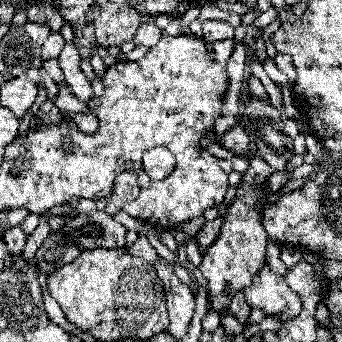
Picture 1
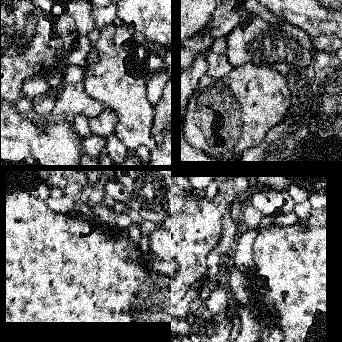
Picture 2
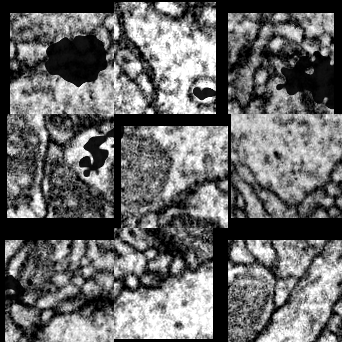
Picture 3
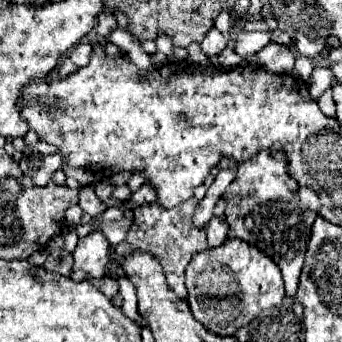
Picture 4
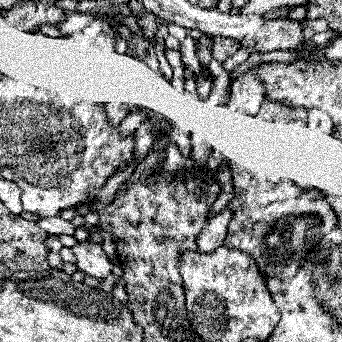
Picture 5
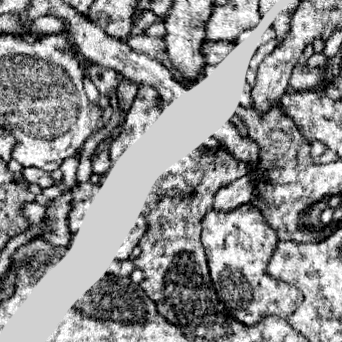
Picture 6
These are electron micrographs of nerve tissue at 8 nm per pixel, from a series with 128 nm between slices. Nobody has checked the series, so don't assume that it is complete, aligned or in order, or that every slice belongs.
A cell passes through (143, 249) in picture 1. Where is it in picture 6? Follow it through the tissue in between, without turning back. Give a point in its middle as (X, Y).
(242, 192)

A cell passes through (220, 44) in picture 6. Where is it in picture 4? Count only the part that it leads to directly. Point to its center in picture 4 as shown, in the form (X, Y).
(214, 43)

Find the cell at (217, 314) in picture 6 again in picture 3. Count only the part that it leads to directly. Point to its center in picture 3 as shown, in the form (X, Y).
(293, 256)

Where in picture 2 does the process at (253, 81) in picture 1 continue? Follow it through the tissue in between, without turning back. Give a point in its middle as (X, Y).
(219, 302)

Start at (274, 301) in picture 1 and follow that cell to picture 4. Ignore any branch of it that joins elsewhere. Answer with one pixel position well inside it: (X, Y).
(92, 255)

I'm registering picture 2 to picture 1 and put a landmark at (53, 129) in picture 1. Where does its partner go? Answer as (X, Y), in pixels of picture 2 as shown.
(122, 279)

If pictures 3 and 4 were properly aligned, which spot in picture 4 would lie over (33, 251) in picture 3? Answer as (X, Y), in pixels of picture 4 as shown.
(312, 11)

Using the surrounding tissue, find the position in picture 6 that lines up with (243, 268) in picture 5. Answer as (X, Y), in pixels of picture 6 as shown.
(262, 244)

